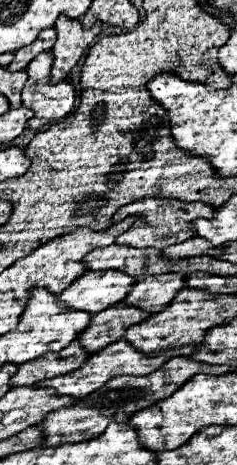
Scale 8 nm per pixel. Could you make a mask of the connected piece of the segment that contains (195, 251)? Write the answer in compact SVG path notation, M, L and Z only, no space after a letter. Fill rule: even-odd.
M190 237L182 243L176 243L172 247L166 247L162 251L162 257L168 257L170 261L178 261L184 257L194 257L194 255L208 255L208 249L212 249L212 243L208 243L202 237Z

